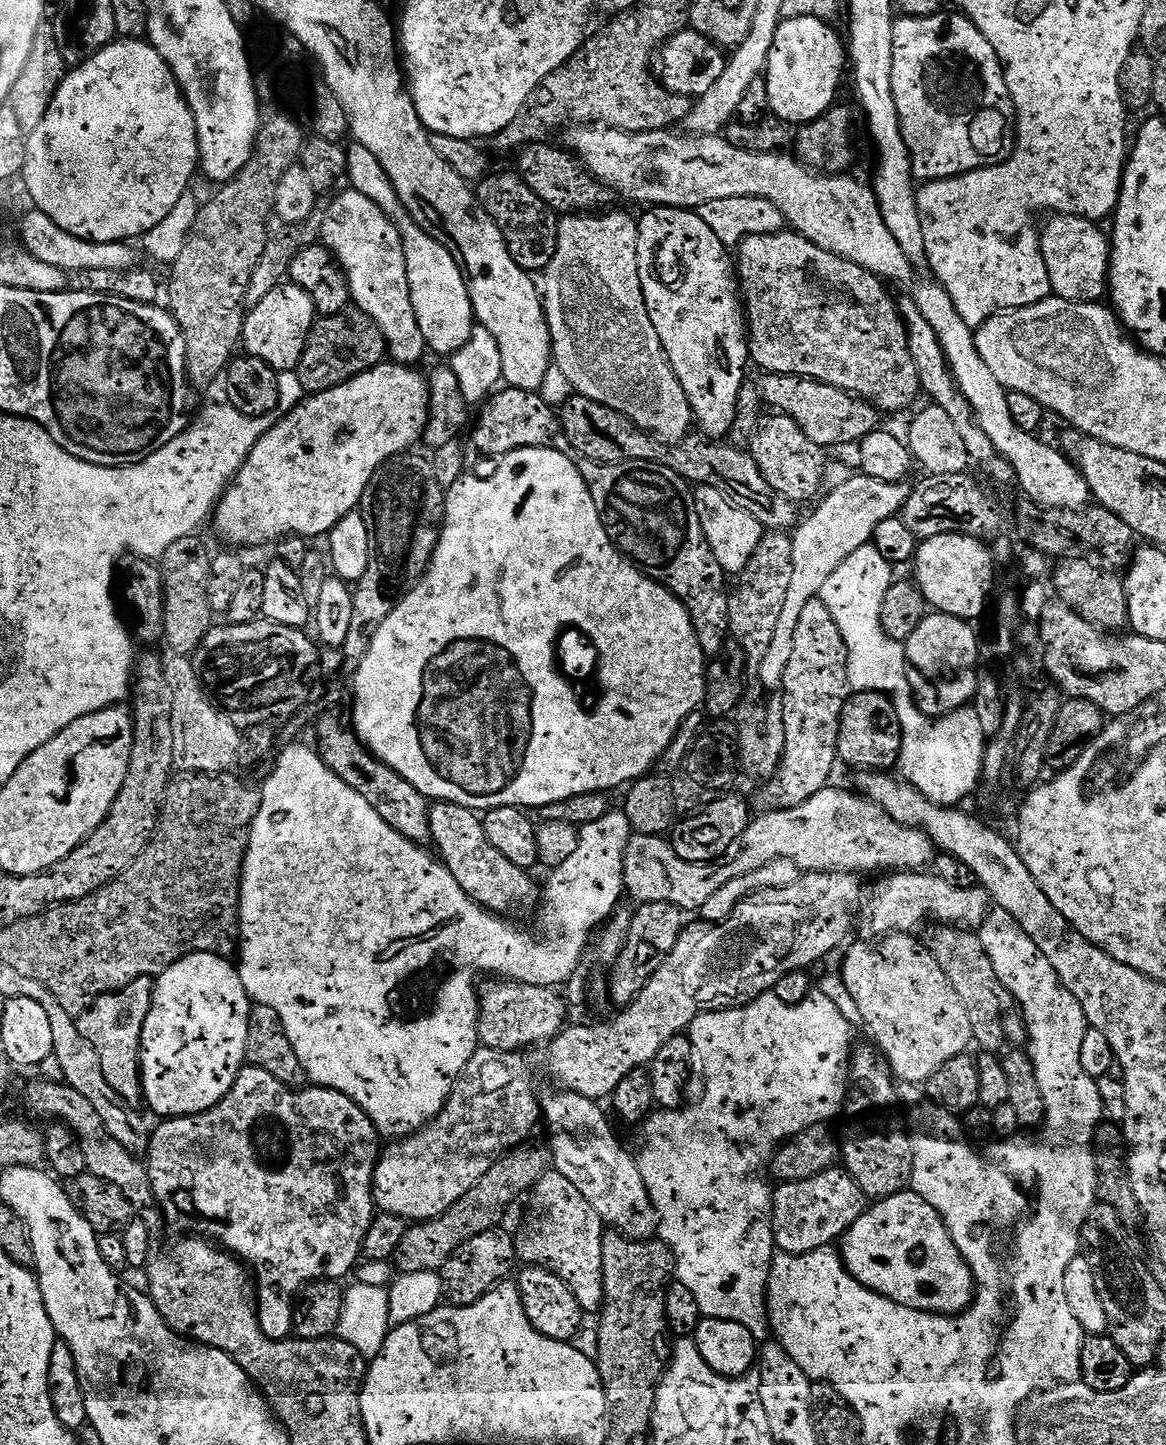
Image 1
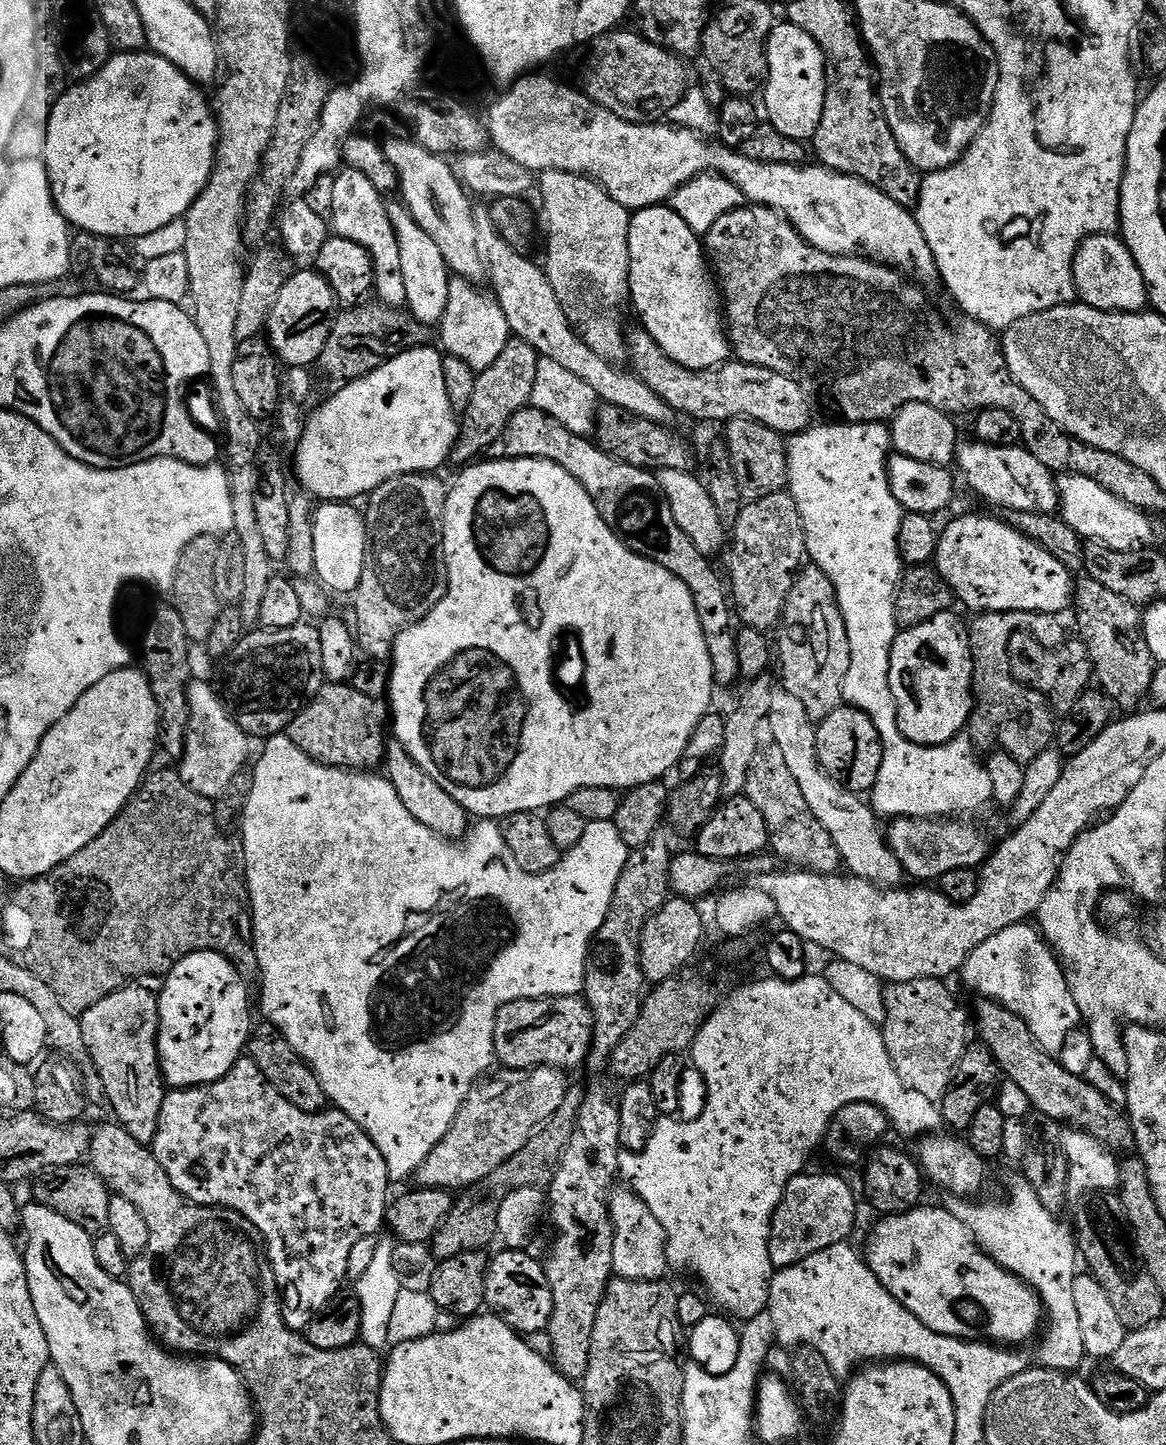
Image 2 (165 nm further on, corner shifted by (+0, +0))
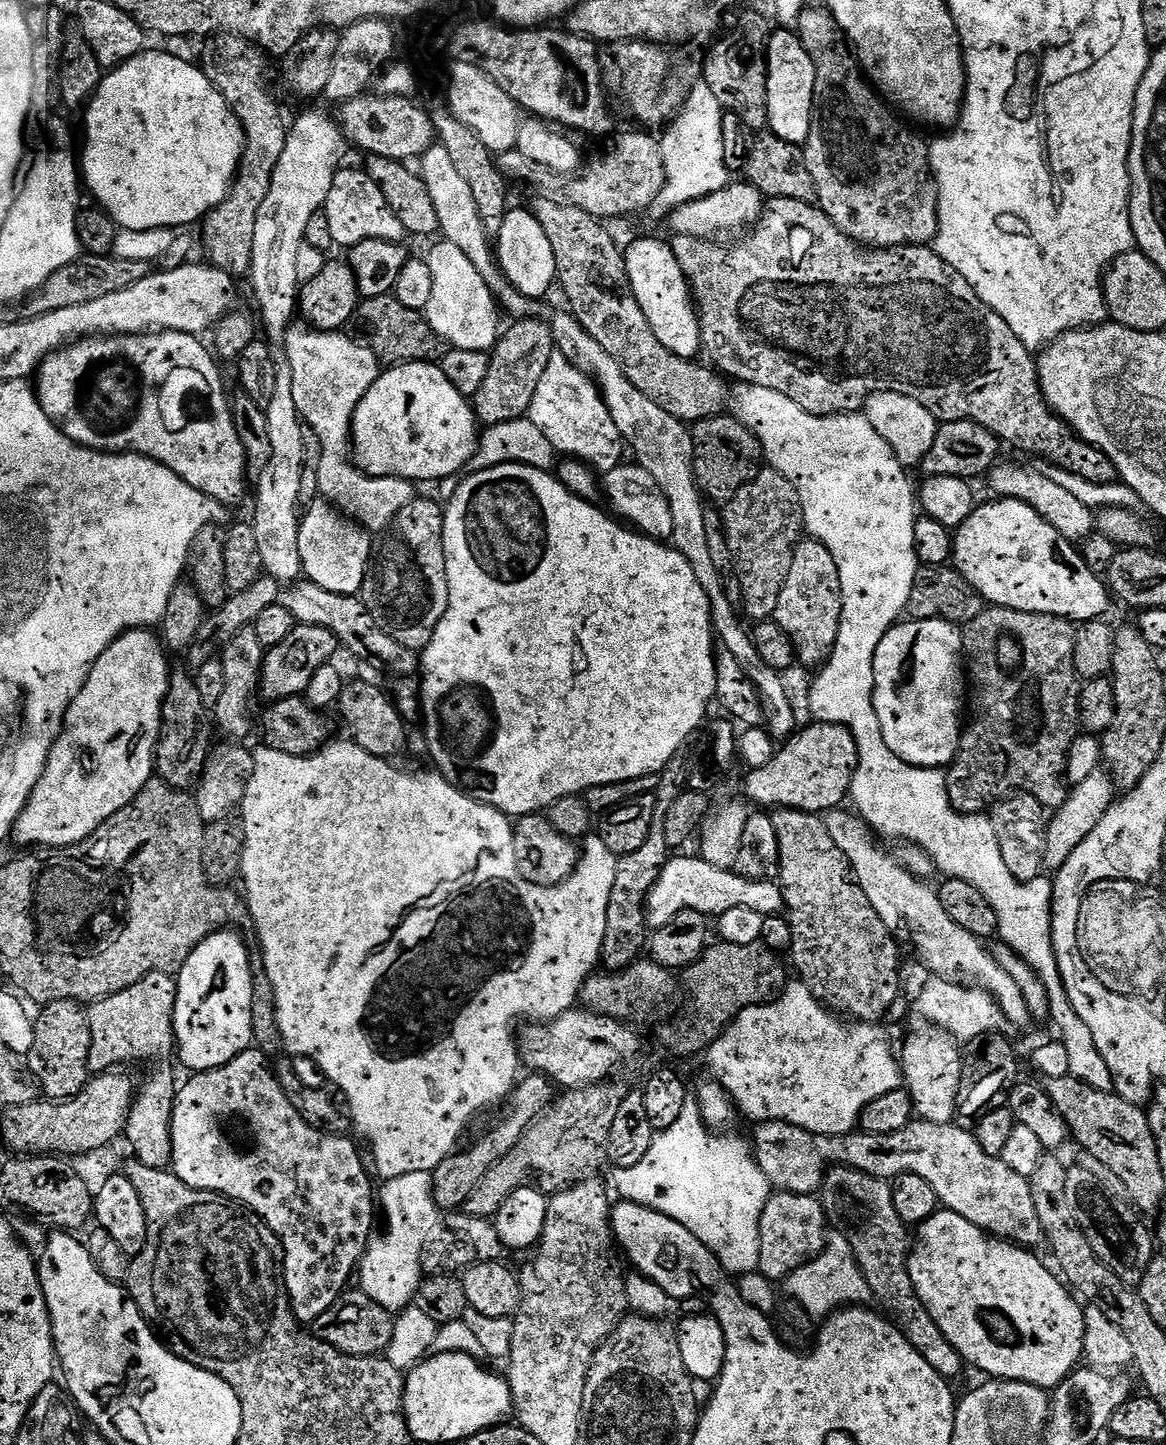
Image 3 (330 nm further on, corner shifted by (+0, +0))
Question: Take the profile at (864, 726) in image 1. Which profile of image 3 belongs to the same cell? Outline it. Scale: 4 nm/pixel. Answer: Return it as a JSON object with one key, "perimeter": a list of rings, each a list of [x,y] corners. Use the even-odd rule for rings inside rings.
{"perimeter":[[[812,722],[809,725],[809,728],[801,727],[783,741],[768,765],[747,773],[743,795],[753,805],[756,803],[764,810],[791,808],[809,814],[827,814],[839,809],[843,805],[840,803],[849,799],[858,760],[854,734],[840,724]]]}

